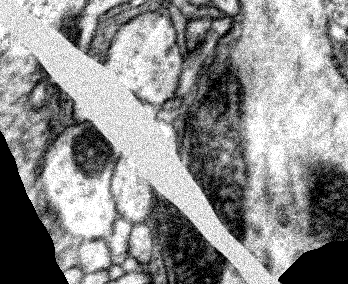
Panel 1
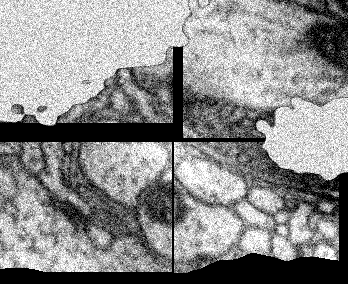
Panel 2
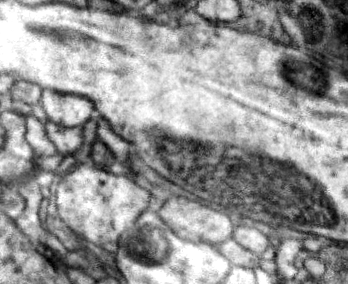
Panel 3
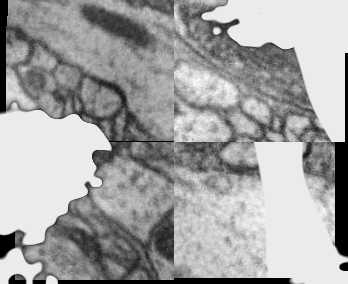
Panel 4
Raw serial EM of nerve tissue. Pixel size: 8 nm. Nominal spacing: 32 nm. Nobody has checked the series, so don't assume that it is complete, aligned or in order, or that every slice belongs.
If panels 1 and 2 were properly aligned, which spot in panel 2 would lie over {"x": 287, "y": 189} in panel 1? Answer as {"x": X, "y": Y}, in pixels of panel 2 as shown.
{"x": 304, "y": 78}

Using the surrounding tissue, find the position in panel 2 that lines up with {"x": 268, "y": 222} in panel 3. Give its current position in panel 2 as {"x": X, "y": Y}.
{"x": 282, "y": 184}

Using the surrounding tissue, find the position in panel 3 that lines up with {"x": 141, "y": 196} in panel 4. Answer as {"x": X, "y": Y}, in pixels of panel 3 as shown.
{"x": 105, "y": 205}

